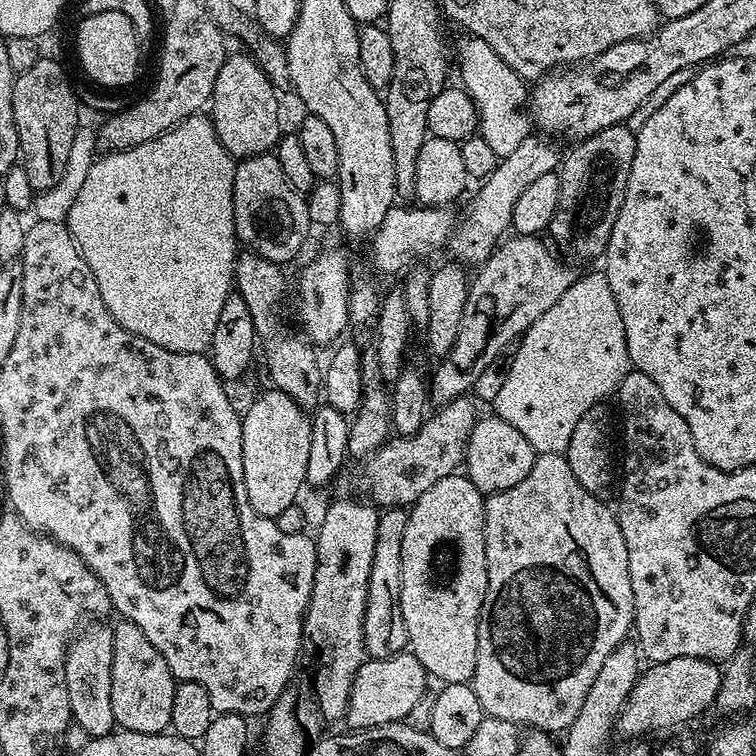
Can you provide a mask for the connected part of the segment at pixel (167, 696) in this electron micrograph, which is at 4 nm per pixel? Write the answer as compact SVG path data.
M122 618L118 622L112 628L114 653L110 680L110 702L117 725L123 731L138 734L167 733L178 682L173 678L165 658L151 645L146 634L129 620Z

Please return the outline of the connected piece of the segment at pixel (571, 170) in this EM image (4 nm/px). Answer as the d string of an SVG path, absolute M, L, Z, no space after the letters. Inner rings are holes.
M627 123L615 124L579 141L573 148L576 149L569 156L563 157L558 168L558 210L554 210L554 218L548 223L546 232L547 235L552 235L553 242L560 247L558 252L561 257L577 262L576 260L592 260L595 256L597 259L604 255L610 230L614 230L614 218L618 218L618 210L624 201L626 182L630 178L630 166L634 166L636 133L629 130Z

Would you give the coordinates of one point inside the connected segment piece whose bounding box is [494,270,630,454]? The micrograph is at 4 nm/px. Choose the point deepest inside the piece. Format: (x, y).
(575, 355)

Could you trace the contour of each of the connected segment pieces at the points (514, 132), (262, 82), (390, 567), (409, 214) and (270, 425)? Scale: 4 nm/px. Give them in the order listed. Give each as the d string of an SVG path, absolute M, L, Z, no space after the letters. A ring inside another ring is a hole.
M469 36L463 39L458 48L460 82L475 103L479 135L501 158L514 154L514 150L518 150L518 146L522 146L522 142L532 132L527 83L486 42Z
M225 55L222 70L218 70L218 78L214 82L212 99L210 101L210 119L216 136L222 146L234 158L246 156L261 156L263 152L272 152L280 143L282 129L280 129L280 100L276 97L277 89L273 87L270 78L260 68L256 58L251 55Z
M403 507L380 512L378 542L374 546L374 562L370 565L370 582L366 590L366 614L362 622L364 651L374 659L390 658L408 648L408 631L402 618L402 534L406 534L408 512Z
M393 206L382 218L382 226L372 233L372 260L384 272L403 273L417 258L428 258L439 248L443 249L452 238L454 227L453 209L448 206L415 206L400 208Z
M269 387L242 416L242 462L239 475L244 478L250 506L263 516L275 518L286 506L297 503L300 487L305 487L309 461L312 416L277 388Z

